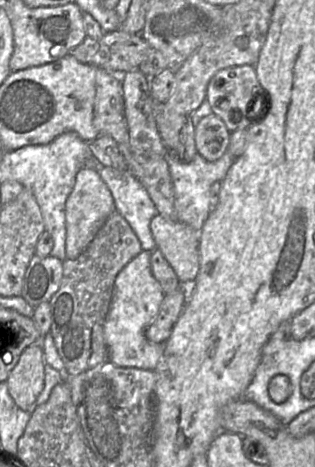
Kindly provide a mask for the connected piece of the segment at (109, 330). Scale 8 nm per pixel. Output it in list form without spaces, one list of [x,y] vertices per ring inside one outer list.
[[[141,251],[116,276],[109,310],[105,318],[103,337],[108,361],[118,367],[154,371],[163,355],[163,344],[147,340],[145,332],[157,316],[164,293],[152,275],[152,251]]]

